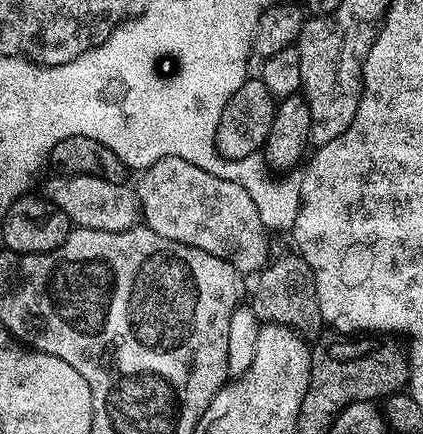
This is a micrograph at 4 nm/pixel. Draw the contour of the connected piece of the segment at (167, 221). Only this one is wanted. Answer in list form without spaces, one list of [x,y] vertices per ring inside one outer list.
[[[162,157],[162,161],[154,161],[154,165],[143,168],[139,175],[140,180],[134,183],[136,200],[140,203],[143,222],[151,231],[158,233],[158,237],[167,237],[169,241],[178,241],[182,245],[214,253],[214,257],[222,257],[222,261],[234,265],[234,269],[242,273],[259,273],[264,270],[270,259],[270,235],[262,225],[262,217],[258,217],[258,205],[250,201],[250,193],[246,193],[242,185],[214,173],[206,173],[206,169],[190,165],[190,161],[182,161],[182,157]]]

